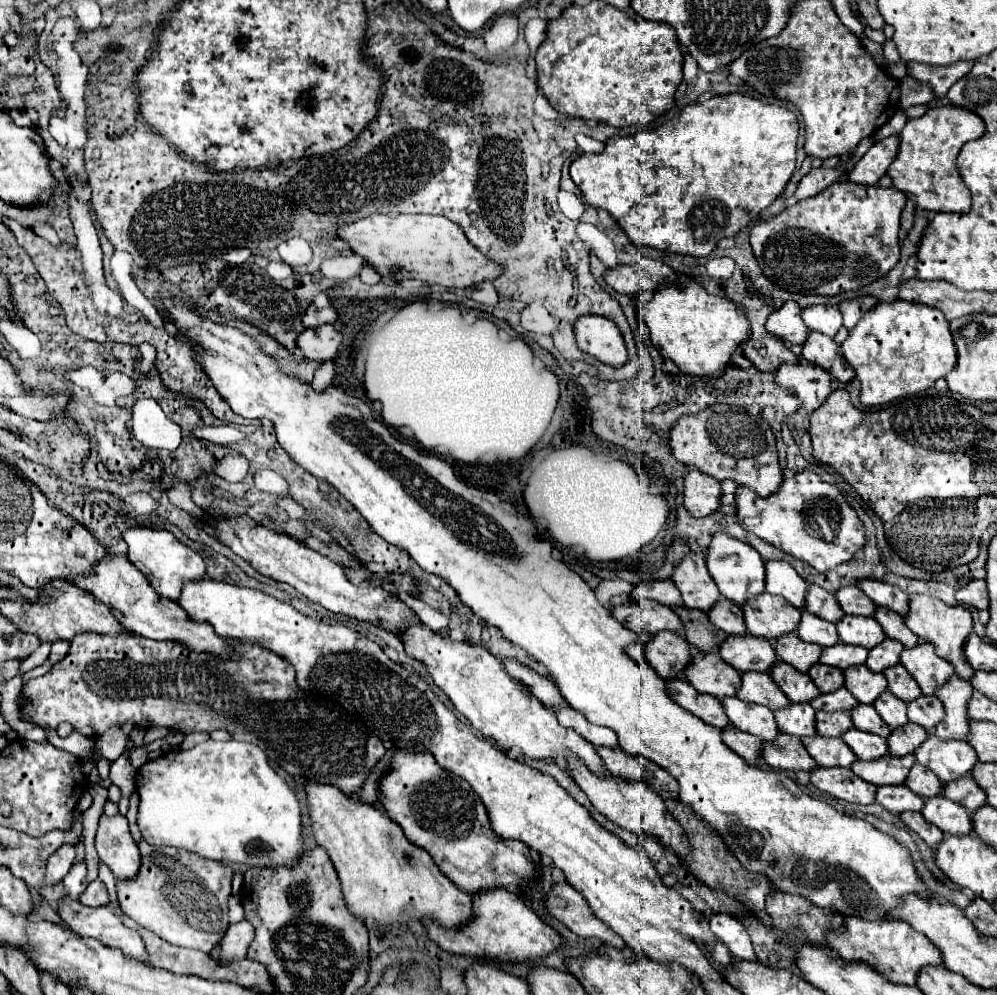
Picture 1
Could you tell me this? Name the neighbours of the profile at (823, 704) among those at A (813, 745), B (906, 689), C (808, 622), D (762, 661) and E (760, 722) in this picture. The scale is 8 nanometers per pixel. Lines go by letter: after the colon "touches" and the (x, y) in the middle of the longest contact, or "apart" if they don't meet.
A: apart
B: apart
C: apart
D: apart
E: apart

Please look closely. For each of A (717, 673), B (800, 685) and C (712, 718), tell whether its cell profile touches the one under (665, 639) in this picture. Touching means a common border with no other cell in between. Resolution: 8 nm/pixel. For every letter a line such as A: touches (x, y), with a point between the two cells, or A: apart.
A: touches (688, 664)
B: apart
C: touches (674, 679)

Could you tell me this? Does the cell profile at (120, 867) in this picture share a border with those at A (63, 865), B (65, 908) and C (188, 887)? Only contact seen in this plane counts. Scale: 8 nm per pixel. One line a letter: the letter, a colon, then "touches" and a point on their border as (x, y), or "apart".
A: apart
B: touches (110, 869)
C: touches (140, 865)

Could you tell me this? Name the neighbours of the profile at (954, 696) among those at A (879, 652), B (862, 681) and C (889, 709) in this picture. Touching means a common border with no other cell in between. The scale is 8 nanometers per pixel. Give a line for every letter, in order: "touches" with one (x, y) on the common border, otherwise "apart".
A: apart
B: apart
C: apart

